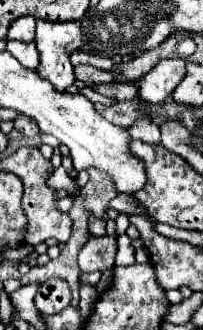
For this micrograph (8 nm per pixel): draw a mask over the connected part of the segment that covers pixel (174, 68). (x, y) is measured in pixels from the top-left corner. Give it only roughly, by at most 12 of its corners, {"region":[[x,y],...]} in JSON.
{"region":[[164,59],[134,83],[162,103],[186,75],[184,59]]}

